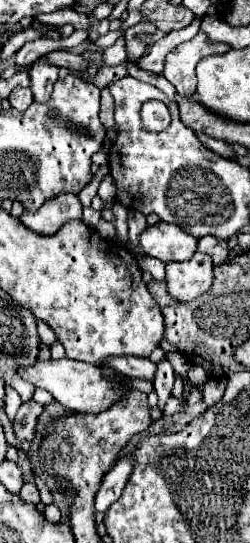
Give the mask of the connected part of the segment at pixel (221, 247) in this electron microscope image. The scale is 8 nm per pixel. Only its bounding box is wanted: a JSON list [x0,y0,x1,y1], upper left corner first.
[199,236,231,264]

